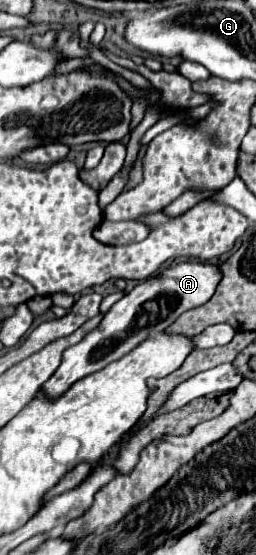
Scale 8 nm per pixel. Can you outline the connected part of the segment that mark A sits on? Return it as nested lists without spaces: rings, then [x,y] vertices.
[[[178,262],[176,266],[164,268],[158,276],[144,280],[138,284],[132,292],[128,292],[122,300],[118,300],[110,312],[104,316],[102,326],[94,332],[90,332],[82,342],[70,346],[64,352],[62,364],[56,370],[56,374],[42,386],[42,392],[46,398],[58,398],[62,396],[76,380],[102,370],[106,364],[122,358],[128,354],[128,350],[136,348],[140,342],[144,342],[150,336],[158,336],[164,332],[182,312],[206,304],[218,282],[222,280],[222,272],[214,264],[206,262]]]

